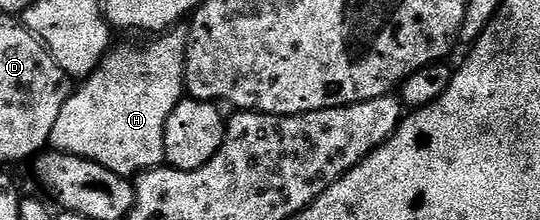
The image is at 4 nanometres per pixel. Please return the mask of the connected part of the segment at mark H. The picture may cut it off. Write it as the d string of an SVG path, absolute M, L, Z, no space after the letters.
M174 28L162 33L160 36L154 37L152 40L145 40L142 46L114 45L100 64L98 64L96 72L84 79L84 81L74 89L73 94L67 100L67 104L63 104L58 118L55 119L55 128L49 137L52 149L62 154L74 154L80 158L89 158L92 162L103 164L103 168L118 171L126 176L136 176L142 174L144 170L153 170L156 166L162 165L162 163L165 162L165 129L167 128L167 116L171 116L171 112L175 112L175 108L187 94L185 89L186 41L186 31L181 28Z

